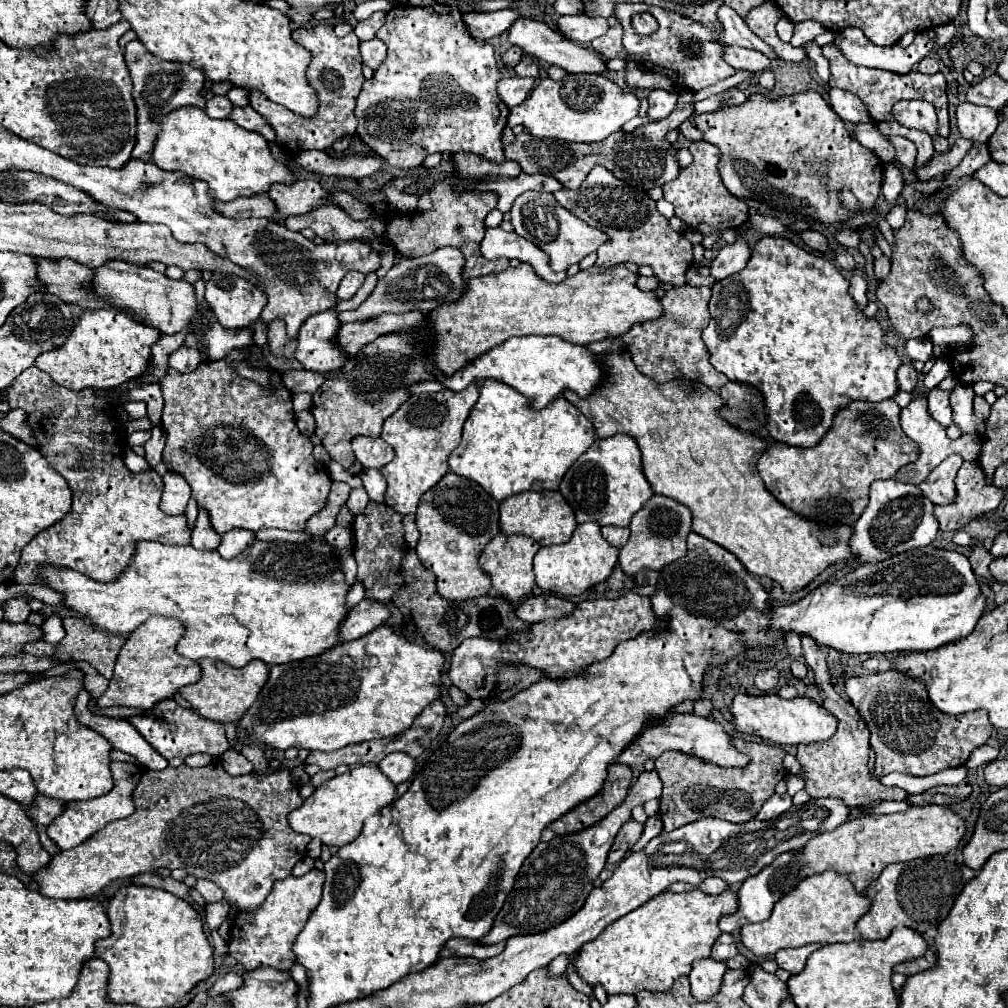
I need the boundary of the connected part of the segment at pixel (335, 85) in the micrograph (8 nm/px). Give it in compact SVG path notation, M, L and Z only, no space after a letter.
M317 23L317 25L293 29L293 39L313 53L313 61L307 69L307 81L317 91L317 97L321 103L317 117L301 119L293 111L269 101L261 91L251 91L249 101L257 113L261 113L263 117L269 119L269 123L273 125L273 129L277 133L277 143L281 145L281 149L297 155L297 153L307 151L307 149L323 151L323 149L331 147L339 137L355 135L357 117L353 111L355 111L357 95L359 95L361 85L363 85L363 75L361 75L359 39L355 33L349 33L345 37L337 37L333 31L333 25Z

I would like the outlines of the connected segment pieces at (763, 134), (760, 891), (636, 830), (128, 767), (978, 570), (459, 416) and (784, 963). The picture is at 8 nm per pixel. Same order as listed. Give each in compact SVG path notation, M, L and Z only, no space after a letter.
M817 91L779 97L773 101L763 95L751 95L743 105L731 105L717 113L693 115L693 123L705 135L705 141L721 149L721 179L729 193L739 199L755 199L775 207L777 211L799 213L813 217L827 227L841 227L845 219L851 219L853 215L841 207L839 189L853 191L865 209L873 207L881 193L883 163L879 159L871 159L871 149L863 147L853 137L853 127L841 121Z
M785 851L781 855L775 857L775 861L767 867L763 867L763 871L759 871L757 875L749 877L743 881L741 889L739 889L739 911L733 915L725 915L719 921L719 927L723 933L735 933L737 929L741 929L747 923L759 923L769 919L773 905L787 895L789 891L793 891L793 887L797 887L797 881L801 881L799 869L801 869L801 861L797 859L799 851Z
M633 819L627 821L627 823L619 829L619 833L617 833L617 837L615 837L615 843L613 843L611 851L609 851L607 863L611 863L611 865L619 863L619 861L629 853L629 849L639 841L639 837L643 835L643 829L645 829L643 823L637 823L637 821L633 821Z
M111 763L111 771L113 771L113 781L115 781L115 787L103 795L103 797L95 797L95 799L87 799L87 801L81 801L81 803L71 803L61 817L57 817L49 827L47 827L47 835L51 837L51 841L59 847L59 849L73 849L77 845L81 845L83 841L87 841L91 835L95 835L99 829L103 829L107 823L111 821L117 821L117 819L123 819L123 817L129 817L135 813L135 803L131 799L131 793L133 789L137 787L141 775L143 775L143 769L137 767L137 765L131 765L131 763Z
M975 547L973 551L971 551L971 555L969 555L969 561L971 561L971 567L973 567L973 571L975 571L975 575L979 575L979 577L991 577L989 575L989 563L991 563L991 555L989 555L989 551L985 549L985 547Z
M471 385L459 393L441 391L429 395L413 395L383 423L381 439L395 449L395 459L381 469L387 479L385 503L389 503L389 507L399 511L401 515L417 511L421 495L437 485L439 479L449 471L447 459L451 451L461 443L463 423L477 399L477 385Z
M813 943L813 945L805 945L801 949L785 949L785 951L777 951L775 955L775 961L779 963L781 969L789 971L789 973L799 973L803 967L805 967L805 961L807 957L817 951L821 945L819 943Z

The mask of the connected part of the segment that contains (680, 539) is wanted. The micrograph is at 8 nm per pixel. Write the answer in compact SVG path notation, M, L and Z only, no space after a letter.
M655 495L651 497L631 519L631 537L625 547L619 549L619 565L627 575L635 575L641 569L663 569L665 565L681 559L687 551L685 541L691 533L691 511L675 499Z

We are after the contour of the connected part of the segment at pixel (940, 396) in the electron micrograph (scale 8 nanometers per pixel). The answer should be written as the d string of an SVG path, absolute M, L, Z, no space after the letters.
M933 389L929 391L929 413L935 421L939 421L943 427L949 427L953 423L953 411L949 407L949 391L943 389Z

